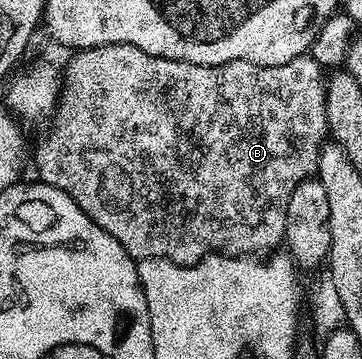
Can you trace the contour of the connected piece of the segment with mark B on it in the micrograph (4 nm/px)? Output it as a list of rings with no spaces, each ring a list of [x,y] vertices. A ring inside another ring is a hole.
[[[104,45],[103,47],[95,47],[94,49],[83,49],[74,52],[70,57],[73,58],[67,63],[64,62],[63,65],[61,95],[57,103],[57,108],[52,114],[51,120],[48,122],[48,125],[50,124],[49,130],[42,135],[41,142],[38,143],[37,150],[33,153],[33,161],[37,164],[37,173],[41,176],[38,177],[40,184],[55,187],[59,191],[66,193],[71,199],[75,199],[75,203],[81,210],[83,210],[95,224],[103,227],[103,231],[107,231],[107,235],[119,239],[122,247],[137,261],[151,259],[152,257],[164,257],[166,261],[170,261],[176,265],[197,265],[203,258],[210,255],[224,255],[227,257],[265,255],[273,251],[268,251],[268,249],[273,249],[276,245],[280,246],[282,242],[284,242],[287,199],[291,199],[291,191],[295,191],[295,187],[299,187],[299,183],[310,180],[310,178],[316,174],[317,160],[321,154],[321,147],[326,144],[327,134],[329,133],[327,111],[325,110],[325,86],[327,84],[327,77],[323,72],[322,65],[318,63],[315,58],[302,55],[282,65],[256,65],[250,61],[228,61],[222,65],[200,65],[199,63],[191,63],[190,61],[176,61],[175,59],[167,59],[166,57],[156,57],[147,51],[139,51],[139,47],[131,47],[130,45]]]

